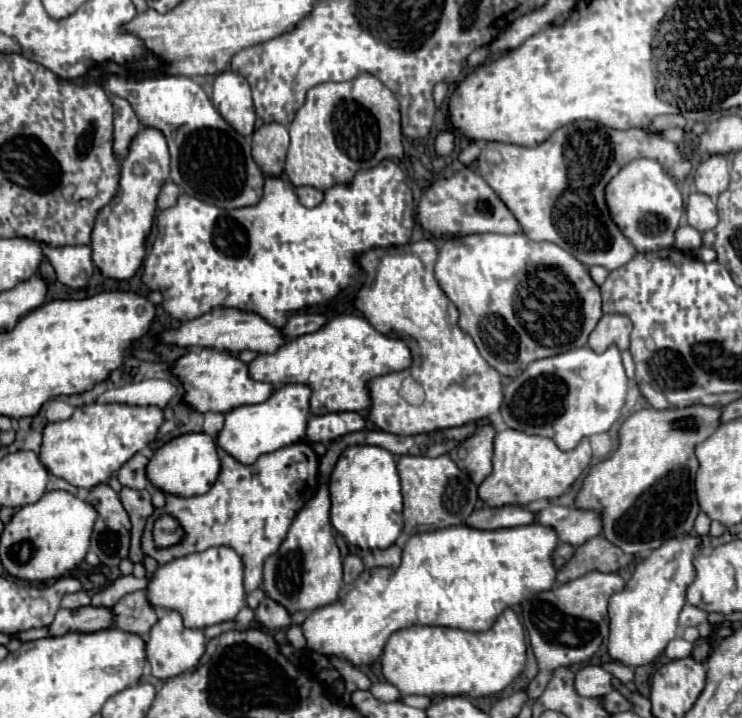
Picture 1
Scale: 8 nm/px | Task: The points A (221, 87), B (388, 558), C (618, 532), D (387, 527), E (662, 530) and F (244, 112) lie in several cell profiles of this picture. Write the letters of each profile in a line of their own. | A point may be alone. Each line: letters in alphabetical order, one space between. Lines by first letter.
A F
B
C E
D

